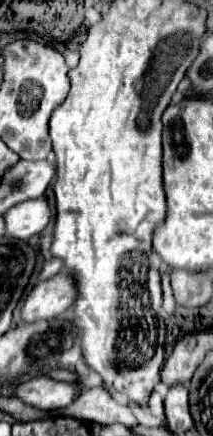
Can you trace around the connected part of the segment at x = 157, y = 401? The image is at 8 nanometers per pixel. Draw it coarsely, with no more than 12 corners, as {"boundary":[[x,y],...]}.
{"boundary":[[157,391],[149,397],[149,409],[163,419],[163,397]]}

